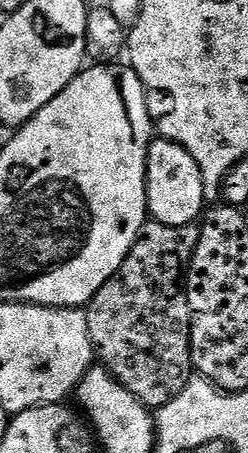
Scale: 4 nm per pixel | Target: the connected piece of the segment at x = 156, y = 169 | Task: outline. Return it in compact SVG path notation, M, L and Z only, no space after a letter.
M154 139L147 154L147 178L145 179L149 216L167 226L197 224L207 208L203 174L195 166L195 158L187 154L183 146L170 140Z

